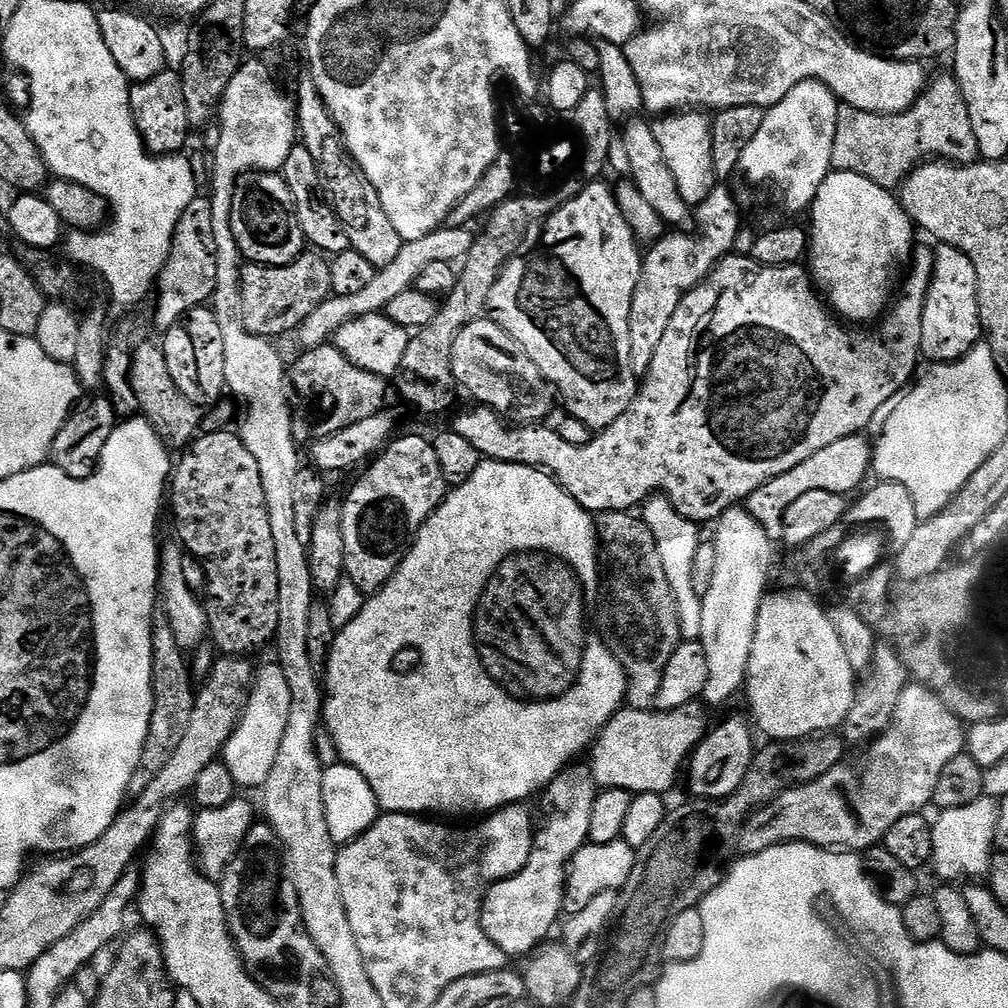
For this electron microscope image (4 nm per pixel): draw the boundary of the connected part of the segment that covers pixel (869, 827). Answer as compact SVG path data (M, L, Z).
M919 682L909 683L906 690L902 690L902 698L898 698L898 710L894 710L894 718L892 725L885 730L881 736L876 737L867 745L868 753L864 756L864 765L861 766L860 772L848 768L847 763L838 765L834 770L830 770L830 774L822 774L822 778L811 780L808 784L800 784L796 788L786 790L778 798L774 798L769 804L765 804L762 808L757 808L744 824L744 829L740 832L739 851L744 856L753 856L762 850L770 850L779 844L816 844L819 848L831 848L833 850L847 850L857 854L863 853L865 850L875 848L883 841L884 835L890 830L890 826L894 826L894 822L898 822L902 818L906 818L915 812L923 813L924 807L932 804L932 795L934 794L934 786L938 786L938 778L942 778L942 770L946 766L946 762L950 762L950 758L961 755L966 748L966 728L956 713L949 710L944 705L943 700L935 694L930 688L925 688Z

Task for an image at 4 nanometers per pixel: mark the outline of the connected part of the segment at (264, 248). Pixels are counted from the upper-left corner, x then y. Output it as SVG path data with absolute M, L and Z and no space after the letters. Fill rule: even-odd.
M245 172L238 178L232 203L232 229L240 255L253 264L280 268L305 251L306 241L294 206L294 194L280 172Z

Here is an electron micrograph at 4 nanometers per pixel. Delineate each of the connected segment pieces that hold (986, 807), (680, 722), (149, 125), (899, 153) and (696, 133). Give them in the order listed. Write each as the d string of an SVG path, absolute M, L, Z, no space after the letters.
M980 796L974 802L970 802L970 806L943 809L939 813L940 817L935 817L932 825L934 850L930 868L944 879L941 881L964 882L969 878L987 877L992 853L996 847L994 830L998 826L998 804L995 799L991 800L990 796Z
M693 702L669 712L627 706L615 712L591 749L590 767L597 785L633 794L668 794L680 776L680 767L689 763L692 753L710 731L704 711L703 703Z
M165 70L149 80L141 80L131 85L130 110L138 126L138 134L144 139L144 147L154 156L174 156L185 151L188 132L192 128L186 114L186 94L184 78L179 71Z
M933 75L924 93L905 112L867 112L847 106L841 107L834 134L834 154L832 155L832 167L835 171L862 174L862 178L870 178L870 182L878 186L896 190L919 165L933 158L953 164L974 164L981 159L978 138L974 138L974 126L970 126L970 110L966 106L955 75Z
M681 110L659 117L652 124L654 137L662 146L663 157L669 163L670 171L678 184L678 191L688 205L700 204L718 187L718 177L712 157L713 117L704 110Z

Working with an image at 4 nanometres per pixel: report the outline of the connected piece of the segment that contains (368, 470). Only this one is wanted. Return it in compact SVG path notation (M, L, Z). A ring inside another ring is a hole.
M397 435L360 474L360 481L342 500L342 538L346 538L344 570L360 592L375 594L396 573L422 526L448 495L450 485L442 478L442 466L438 466L432 440L424 436Z

